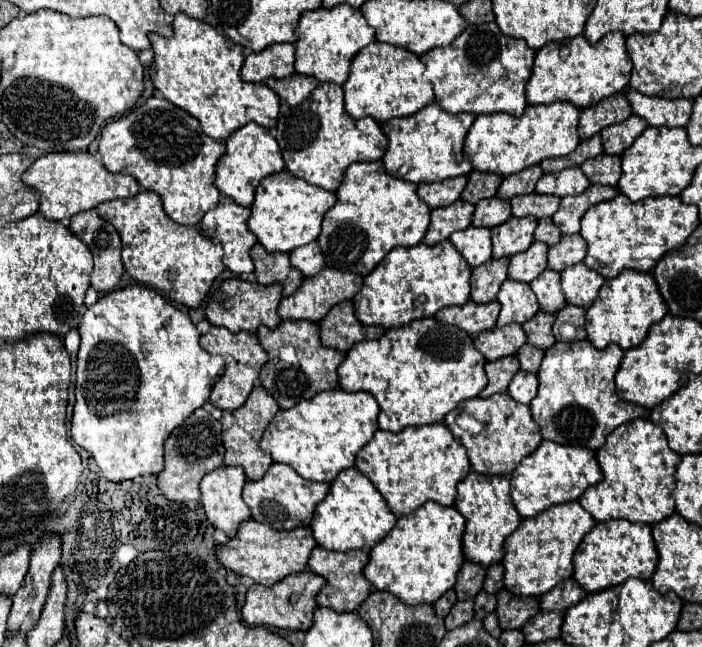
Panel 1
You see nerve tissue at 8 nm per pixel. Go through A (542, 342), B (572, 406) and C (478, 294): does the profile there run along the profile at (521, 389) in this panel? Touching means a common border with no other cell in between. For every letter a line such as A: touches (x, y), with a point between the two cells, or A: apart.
A: apart
B: touches (536, 389)
C: apart

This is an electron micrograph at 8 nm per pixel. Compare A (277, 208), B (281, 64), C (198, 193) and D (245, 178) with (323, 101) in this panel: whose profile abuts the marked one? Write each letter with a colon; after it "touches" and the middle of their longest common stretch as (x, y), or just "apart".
A: touches (308, 181)
B: apart
C: apart
D: touches (279, 147)

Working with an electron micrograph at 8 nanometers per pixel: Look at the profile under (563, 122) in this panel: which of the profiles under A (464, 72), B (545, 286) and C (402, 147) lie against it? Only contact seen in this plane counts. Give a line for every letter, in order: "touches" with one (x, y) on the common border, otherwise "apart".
A: touches (503, 112)
B: apart
C: touches (463, 144)

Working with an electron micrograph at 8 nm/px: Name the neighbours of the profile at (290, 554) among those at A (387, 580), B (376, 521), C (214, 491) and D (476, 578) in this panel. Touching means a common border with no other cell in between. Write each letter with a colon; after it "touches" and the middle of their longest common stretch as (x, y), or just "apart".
A: apart
B: touches (312, 535)
C: touches (238, 527)
D: apart

